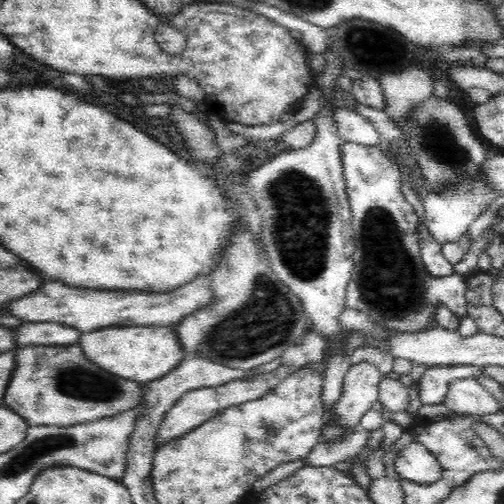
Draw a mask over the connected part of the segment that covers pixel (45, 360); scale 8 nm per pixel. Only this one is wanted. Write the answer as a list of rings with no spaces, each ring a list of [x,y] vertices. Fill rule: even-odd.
[[[80,344],[17,346],[15,363],[4,393],[4,406],[23,416],[29,426],[65,427],[113,417],[137,407],[144,399],[142,383],[120,378],[92,364]]]

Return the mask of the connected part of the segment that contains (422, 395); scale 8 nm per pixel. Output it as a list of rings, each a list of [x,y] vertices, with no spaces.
[[[452,365],[429,367],[418,382],[419,400],[422,404],[440,404],[444,402],[452,380],[468,377],[476,378],[482,374],[481,368],[472,365]]]

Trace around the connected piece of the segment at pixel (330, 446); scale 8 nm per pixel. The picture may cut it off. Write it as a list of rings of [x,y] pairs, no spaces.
[[[363,429],[352,432],[344,440],[326,442],[321,440],[305,458],[305,464],[310,466],[332,466],[336,462],[346,461],[356,457],[363,446],[366,446],[370,431]]]

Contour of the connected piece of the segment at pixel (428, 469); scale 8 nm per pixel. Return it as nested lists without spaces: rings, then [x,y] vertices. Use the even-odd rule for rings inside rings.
[[[410,442],[398,452],[395,469],[399,476],[417,484],[436,483],[443,471],[438,459],[418,442]]]

